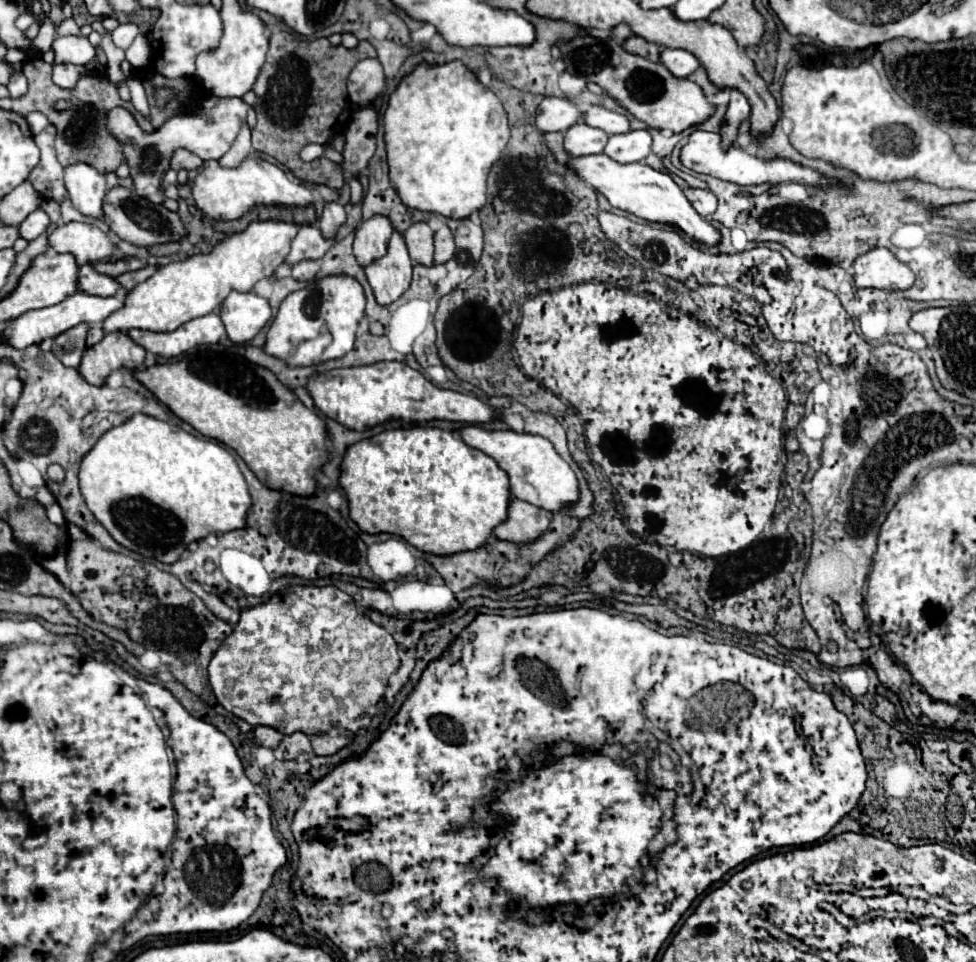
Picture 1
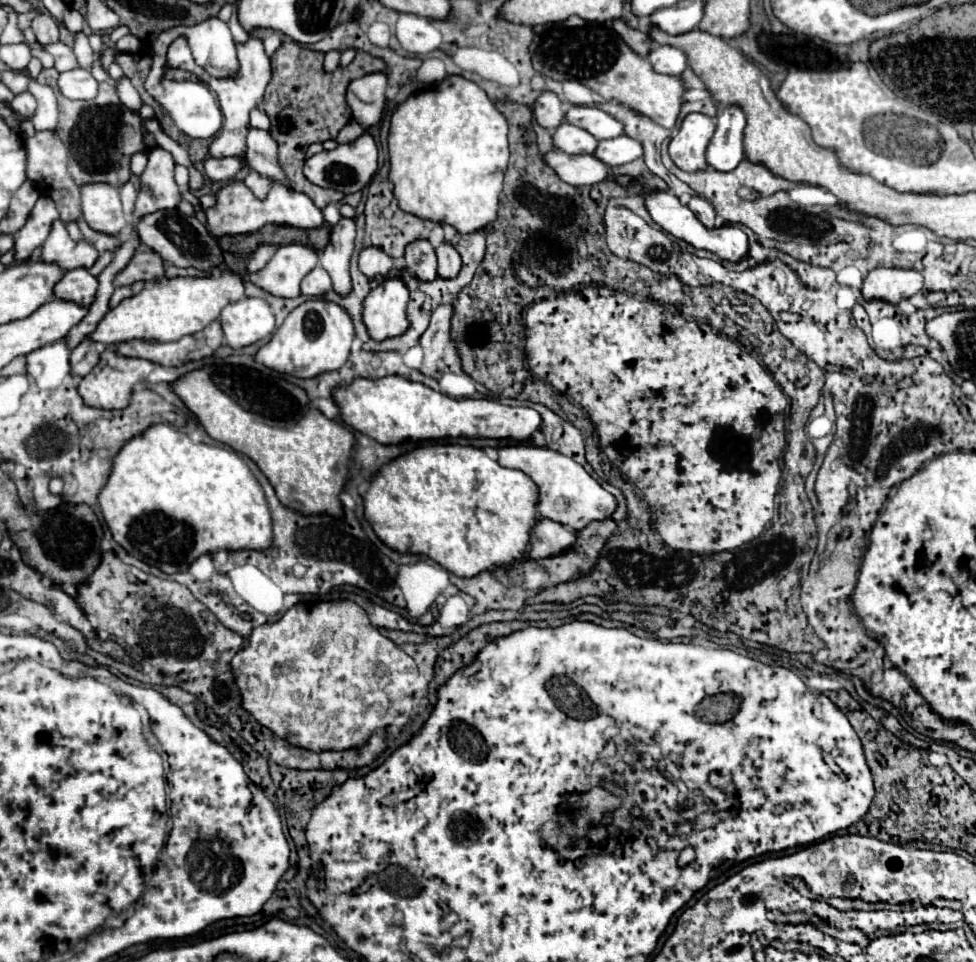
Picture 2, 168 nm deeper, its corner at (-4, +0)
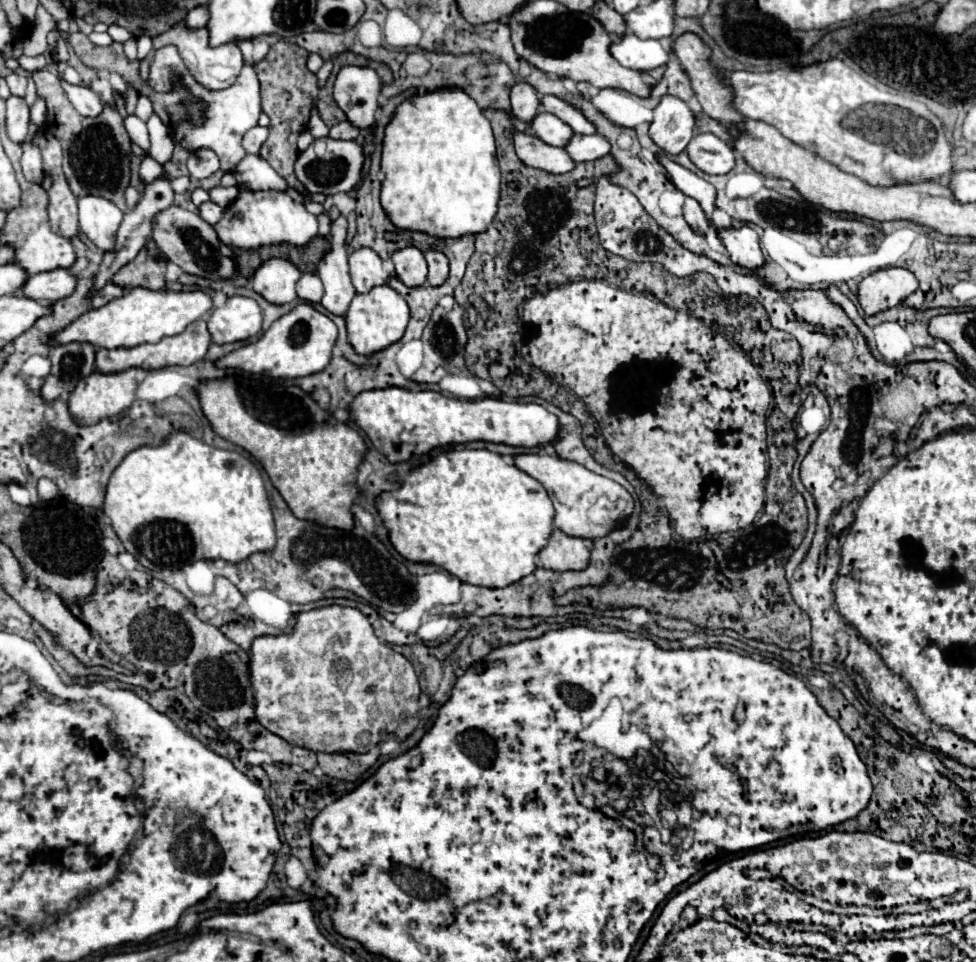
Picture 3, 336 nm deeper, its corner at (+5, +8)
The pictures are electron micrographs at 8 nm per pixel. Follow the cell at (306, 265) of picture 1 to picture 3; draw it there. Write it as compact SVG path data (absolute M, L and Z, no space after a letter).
M302 274L296 290L298 290L298 298L304 302L310 302L310 304L318 304L322 300L322 294L324 294L320 278L312 276L312 274Z

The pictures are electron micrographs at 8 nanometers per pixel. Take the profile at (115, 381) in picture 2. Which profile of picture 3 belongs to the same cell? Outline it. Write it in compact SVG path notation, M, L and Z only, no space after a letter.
M130 368L130 370L118 372L118 374L92 372L88 378L84 378L76 386L76 390L72 392L72 396L68 400L68 408L70 408L74 422L80 426L92 426L104 418L122 414L124 410L128 410L132 406L132 402L136 398L136 388L144 378L146 378L146 372L142 368Z

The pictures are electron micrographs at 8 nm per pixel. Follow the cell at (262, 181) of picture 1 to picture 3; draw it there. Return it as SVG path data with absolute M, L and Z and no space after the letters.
M240 192L238 198L224 210L224 218L214 226L218 238L238 250L258 250L270 244L292 244L304 248L318 234L318 218L310 214L304 204L292 200L286 192Z

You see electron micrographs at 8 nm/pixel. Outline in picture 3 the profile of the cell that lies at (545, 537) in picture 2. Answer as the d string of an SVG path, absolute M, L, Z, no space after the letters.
M556 530L548 548L540 552L540 566L554 572L566 570L584 570L590 564L592 544L588 540L576 540L572 536L564 536L564 532Z

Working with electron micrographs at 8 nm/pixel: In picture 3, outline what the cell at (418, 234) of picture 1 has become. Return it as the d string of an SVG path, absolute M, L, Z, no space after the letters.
M408 246L400 252L396 252L392 256L392 262L394 262L394 268L396 268L396 278L402 280L408 288L416 288L416 286L422 286L426 282L426 260L424 260L424 254L414 248L414 246Z

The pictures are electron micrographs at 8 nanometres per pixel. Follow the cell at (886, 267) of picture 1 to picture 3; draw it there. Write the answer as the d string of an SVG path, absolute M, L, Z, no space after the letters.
M882 268L866 276L858 286L858 300L866 316L894 308L918 290L918 280L904 268Z

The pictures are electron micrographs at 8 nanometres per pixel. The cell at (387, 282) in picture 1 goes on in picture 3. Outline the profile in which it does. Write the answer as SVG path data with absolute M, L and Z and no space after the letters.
M390 286L372 288L372 292L368 292L368 296L356 294L350 304L350 310L346 314L348 344L352 346L352 350L356 354L362 354L362 356L372 356L376 352L382 352L388 346L392 346L394 342L402 340L404 330L408 326L408 318L410 318L410 312L408 312L406 300Z

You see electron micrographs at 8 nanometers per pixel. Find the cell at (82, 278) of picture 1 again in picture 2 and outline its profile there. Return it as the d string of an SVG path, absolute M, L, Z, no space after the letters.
M75 268L65 272L65 280L57 284L57 298L77 300L77 304L93 304L97 294L97 278L87 268Z

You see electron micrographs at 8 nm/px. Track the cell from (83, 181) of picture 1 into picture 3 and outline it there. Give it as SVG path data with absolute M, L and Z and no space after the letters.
M84 196L78 200L78 216L80 230L92 244L102 248L104 252L114 250L116 232L124 216L120 208L116 208L116 204L100 196Z

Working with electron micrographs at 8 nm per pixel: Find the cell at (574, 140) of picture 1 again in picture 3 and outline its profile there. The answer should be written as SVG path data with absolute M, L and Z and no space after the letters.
M540 112L532 122L532 132L548 146L564 146L572 138L572 128L548 112Z

